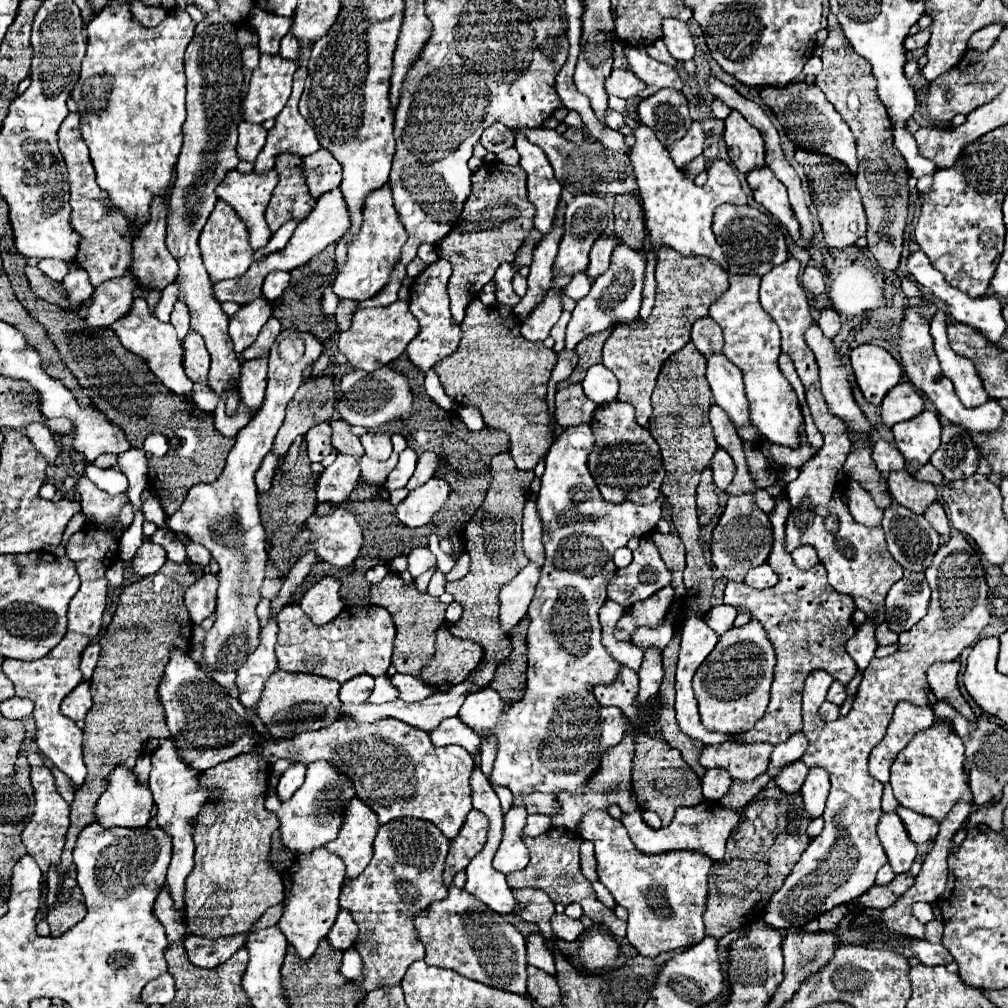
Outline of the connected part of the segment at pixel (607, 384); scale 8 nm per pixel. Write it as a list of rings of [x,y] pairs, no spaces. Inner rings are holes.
[[[602,364],[588,368],[588,374],[586,374],[586,380],[582,380],[582,386],[586,396],[596,404],[614,402],[618,394],[616,376]]]

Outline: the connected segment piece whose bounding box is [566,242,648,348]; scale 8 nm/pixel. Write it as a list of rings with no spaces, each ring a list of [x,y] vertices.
[[[620,242],[612,252],[610,268],[592,282],[592,290],[588,296],[576,302],[572,310],[572,320],[566,328],[566,348],[574,348],[580,340],[592,334],[600,334],[616,324],[630,324],[638,318],[642,304],[642,288],[644,288],[644,272],[646,272],[646,246],[634,250]]]

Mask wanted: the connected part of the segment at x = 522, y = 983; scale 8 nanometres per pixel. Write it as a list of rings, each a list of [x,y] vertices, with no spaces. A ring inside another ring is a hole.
[[[448,888],[448,896],[430,904],[416,914],[414,928],[418,940],[426,948],[424,962],[440,968],[450,968],[470,980],[502,988],[516,994],[526,994],[526,940],[494,910],[488,910],[470,892]]]

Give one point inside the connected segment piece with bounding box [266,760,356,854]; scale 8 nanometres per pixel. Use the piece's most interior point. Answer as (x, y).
(312, 816)

